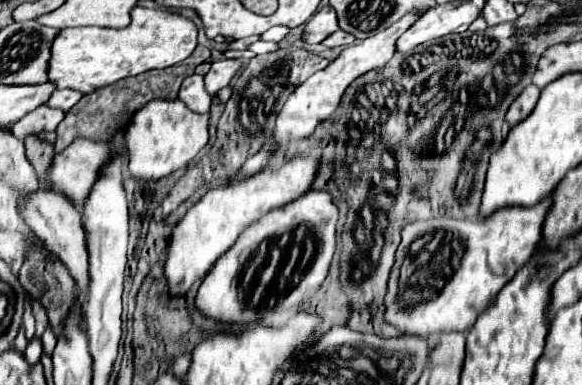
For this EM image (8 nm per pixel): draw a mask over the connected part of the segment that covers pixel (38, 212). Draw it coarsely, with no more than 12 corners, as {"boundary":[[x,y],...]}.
{"boundary":[[54,190],[22,200],[22,216],[88,298],[80,214]]}

